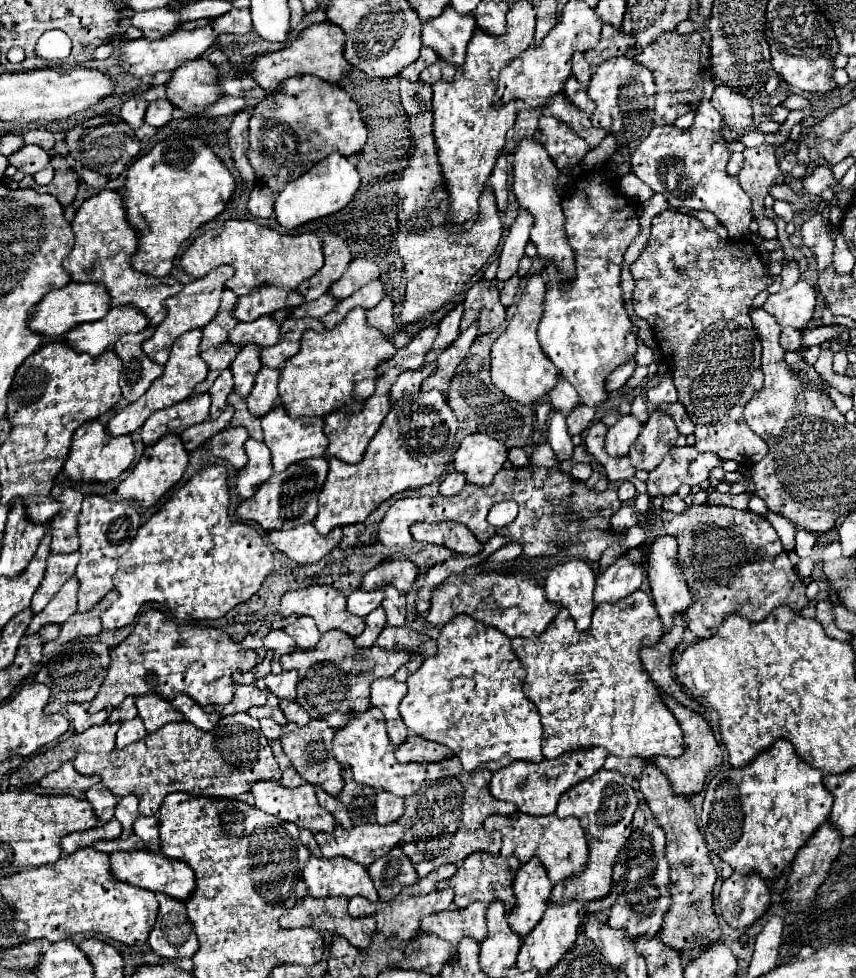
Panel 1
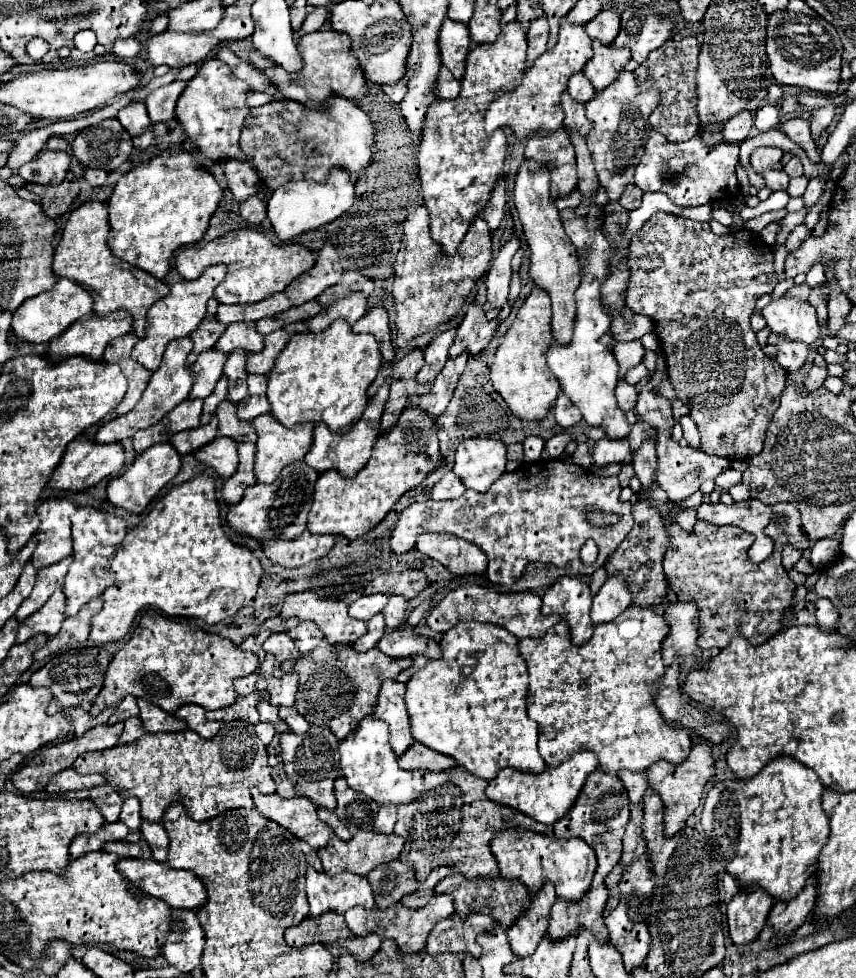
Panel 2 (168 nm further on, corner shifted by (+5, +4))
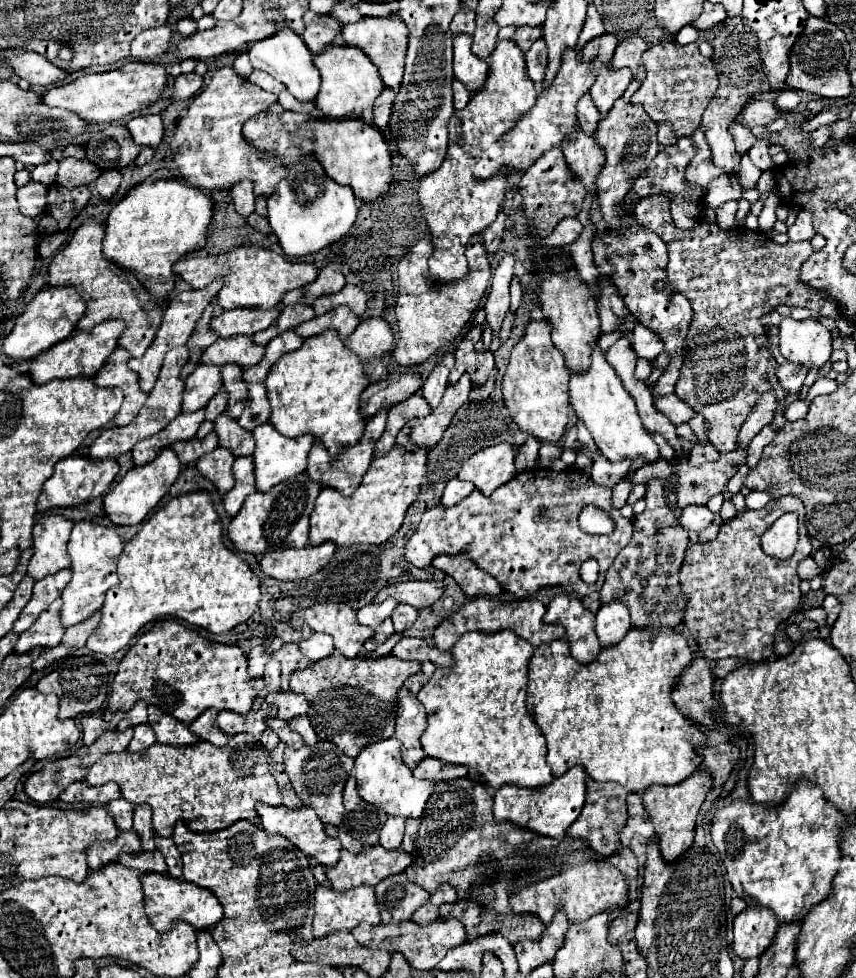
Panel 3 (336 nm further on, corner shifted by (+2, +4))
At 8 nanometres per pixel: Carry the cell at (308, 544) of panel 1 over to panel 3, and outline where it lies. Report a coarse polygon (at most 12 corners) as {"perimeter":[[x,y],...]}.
{"perimeter":[[333,543],[265,553],[267,577],[299,581],[329,563]]}

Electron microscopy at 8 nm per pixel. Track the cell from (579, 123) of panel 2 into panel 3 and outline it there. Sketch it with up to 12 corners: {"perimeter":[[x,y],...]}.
{"perimeter":[[577,129],[561,145],[571,173],[587,189],[605,165],[595,139]]}

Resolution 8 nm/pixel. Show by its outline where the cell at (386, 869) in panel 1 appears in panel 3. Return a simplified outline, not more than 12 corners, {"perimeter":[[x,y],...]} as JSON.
{"perimeter":[[387,877],[375,887],[381,923],[409,921],[429,901],[415,883]]}

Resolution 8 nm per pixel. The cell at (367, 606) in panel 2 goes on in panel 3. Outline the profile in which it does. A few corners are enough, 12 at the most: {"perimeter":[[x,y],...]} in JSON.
{"perimeter":[[397,601],[371,603],[357,611],[361,625],[377,627],[391,617]]}

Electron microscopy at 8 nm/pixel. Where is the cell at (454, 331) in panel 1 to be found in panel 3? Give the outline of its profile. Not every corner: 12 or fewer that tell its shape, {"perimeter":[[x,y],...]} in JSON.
{"perimeter":[[447,353],[423,383],[423,397],[435,409],[455,365]]}

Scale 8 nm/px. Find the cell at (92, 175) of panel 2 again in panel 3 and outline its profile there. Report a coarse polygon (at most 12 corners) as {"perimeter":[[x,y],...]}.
{"perimeter":[[105,171],[95,181],[103,199],[115,197],[121,185],[119,171]]}

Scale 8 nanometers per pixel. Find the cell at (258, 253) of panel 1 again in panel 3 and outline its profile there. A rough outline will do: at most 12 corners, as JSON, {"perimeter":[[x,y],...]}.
{"perimeter":[[235,247],[173,269],[193,289],[223,277],[217,305],[273,309],[313,283],[313,263]]}

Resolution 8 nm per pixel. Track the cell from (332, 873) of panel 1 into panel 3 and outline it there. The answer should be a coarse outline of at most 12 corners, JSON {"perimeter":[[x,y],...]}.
{"perimeter":[[373,887],[315,891],[313,935],[379,925]]}

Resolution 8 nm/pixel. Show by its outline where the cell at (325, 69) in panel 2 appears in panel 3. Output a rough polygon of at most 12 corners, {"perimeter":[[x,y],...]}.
{"perimeter":[[355,47],[315,55],[329,119],[373,123],[385,89],[379,69]]}

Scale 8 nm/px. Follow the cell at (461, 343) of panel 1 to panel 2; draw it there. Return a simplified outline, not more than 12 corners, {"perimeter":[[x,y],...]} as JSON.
{"perimeter":[[466,351],[448,359],[436,375],[430,393],[410,397],[438,417],[452,399],[458,377],[464,371]]}

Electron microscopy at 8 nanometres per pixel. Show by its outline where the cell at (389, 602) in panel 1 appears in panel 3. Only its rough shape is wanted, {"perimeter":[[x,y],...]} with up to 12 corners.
{"perimeter":[[397,605],[393,625],[397,633],[413,627],[419,611],[411,605]]}

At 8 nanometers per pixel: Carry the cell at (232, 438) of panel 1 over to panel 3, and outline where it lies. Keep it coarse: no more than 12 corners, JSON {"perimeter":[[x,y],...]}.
{"perimeter":[[217,447],[195,463],[223,495],[233,489],[235,457]]}

